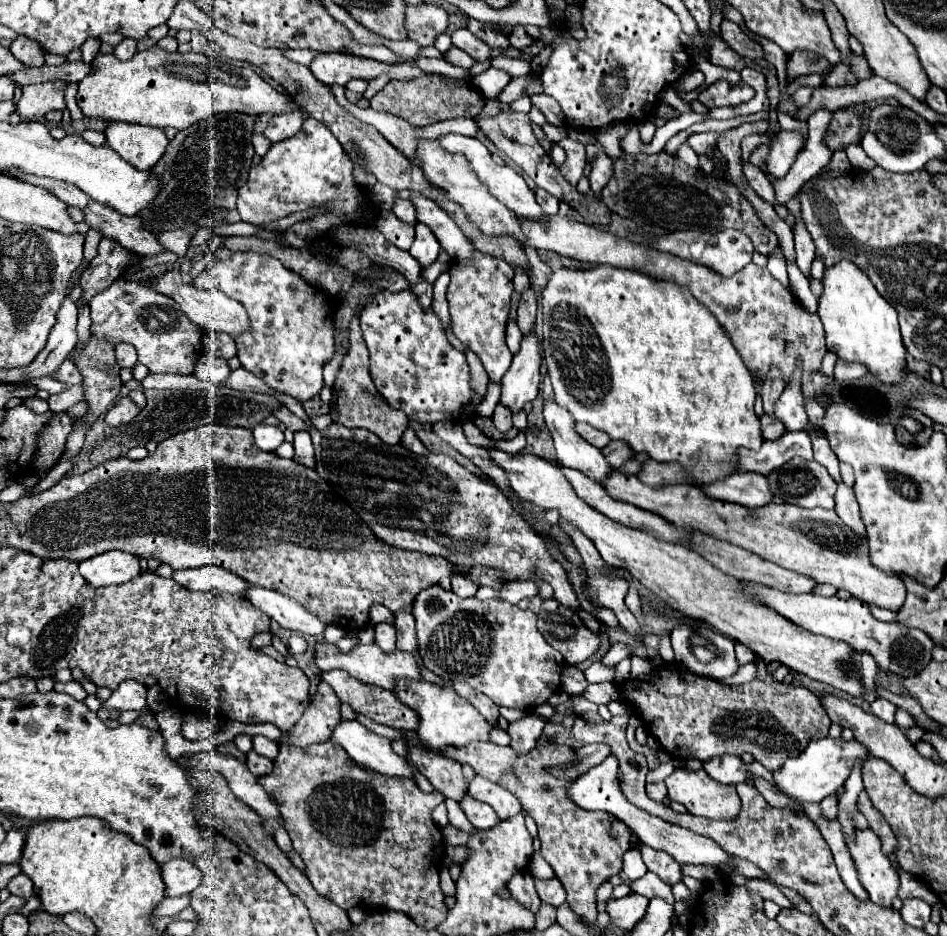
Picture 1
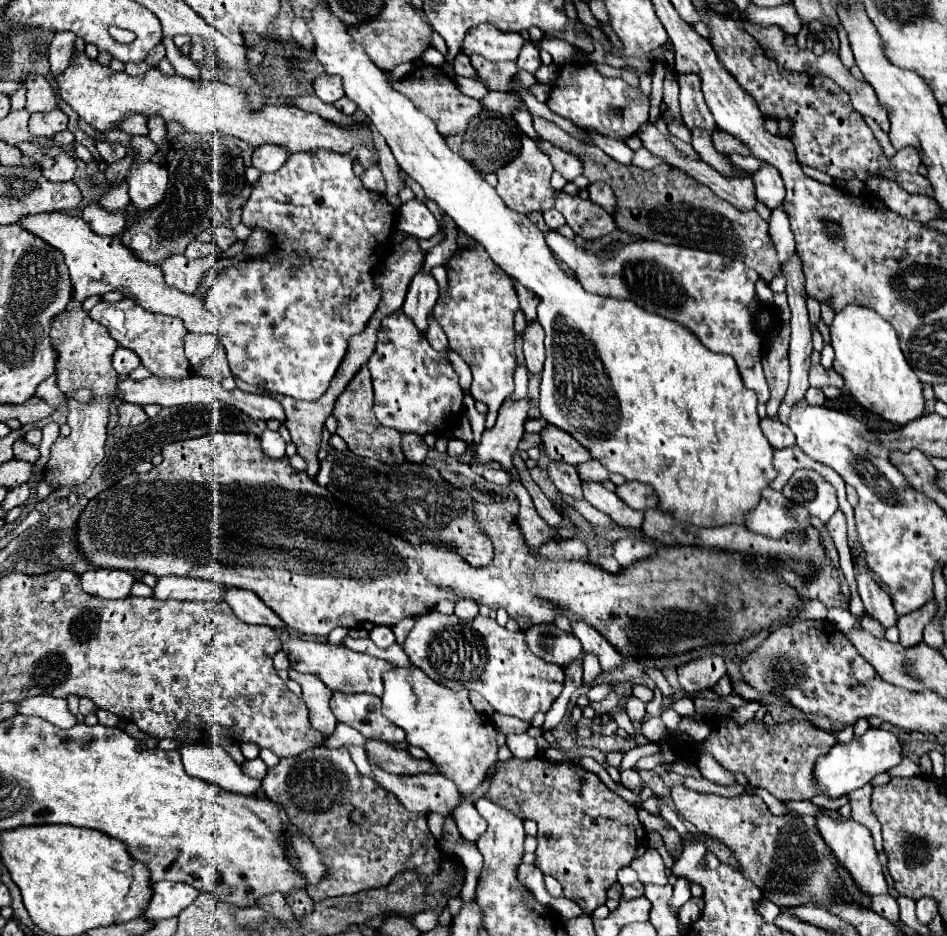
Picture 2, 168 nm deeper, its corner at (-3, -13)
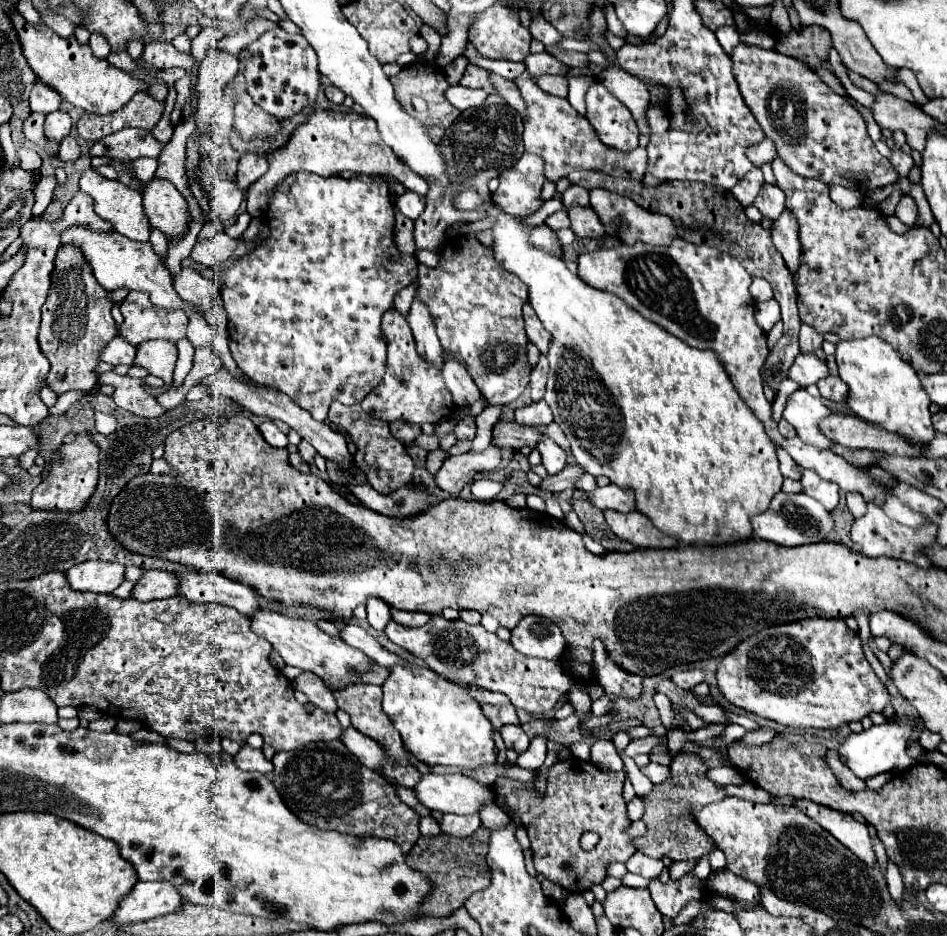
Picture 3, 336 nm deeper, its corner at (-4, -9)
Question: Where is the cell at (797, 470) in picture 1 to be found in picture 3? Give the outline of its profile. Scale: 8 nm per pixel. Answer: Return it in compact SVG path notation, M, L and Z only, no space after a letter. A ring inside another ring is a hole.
M803 470L801 484L805 488L805 494L819 500L829 512L835 510L835 506L839 502L839 486L835 482L819 478L819 474L813 470Z

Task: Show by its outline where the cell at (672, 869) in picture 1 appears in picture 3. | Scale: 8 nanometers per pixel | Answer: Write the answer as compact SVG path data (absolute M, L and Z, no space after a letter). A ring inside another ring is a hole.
M635 852L629 862L627 862L627 870L629 872L635 872L647 880L653 880L653 878L659 878L661 870L663 870L663 862L659 860L653 860L641 852Z

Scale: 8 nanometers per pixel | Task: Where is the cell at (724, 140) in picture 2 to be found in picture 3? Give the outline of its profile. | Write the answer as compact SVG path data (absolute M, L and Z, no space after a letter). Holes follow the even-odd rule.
M765 138L759 146L751 146L751 148L747 150L747 158L751 160L753 166L759 168L759 166L763 166L763 164L767 164L767 162L773 162L773 158L777 158L777 150L775 150L773 142Z

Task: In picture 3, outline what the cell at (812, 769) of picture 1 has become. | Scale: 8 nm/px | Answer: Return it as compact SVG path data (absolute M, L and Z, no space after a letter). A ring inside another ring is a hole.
M889 720L881 726L871 726L869 730L863 730L859 734L851 734L839 748L839 754L843 754L847 758L847 766L849 770L865 780L869 776L875 776L875 774L881 774L881 772L891 772L891 770L905 770L909 766L915 764L913 758L907 756L907 740L911 738L911 734L915 732L917 728L917 722L915 720Z

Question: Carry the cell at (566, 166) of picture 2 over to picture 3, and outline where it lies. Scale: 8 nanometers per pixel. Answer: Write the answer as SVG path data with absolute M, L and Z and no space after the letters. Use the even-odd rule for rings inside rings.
M523 72L519 78L513 80L521 92L521 98L527 106L527 118L523 120L525 124L525 130L523 130L523 142L525 142L525 152L533 152L537 156L543 158L545 162L545 168L543 168L543 174L549 182L557 182L559 178L567 176L571 170L601 170L603 174L609 174L609 176L623 176L623 178L635 178L635 180L641 180L643 174L645 174L645 168L647 168L647 150L645 148L635 148L631 152L619 152L619 150L613 150L613 148L607 148L601 144L601 140L597 138L593 126L589 124L589 120L585 116L581 116L565 98L557 98L553 94L547 94L543 92L537 84L535 84L535 78L529 74L529 72Z

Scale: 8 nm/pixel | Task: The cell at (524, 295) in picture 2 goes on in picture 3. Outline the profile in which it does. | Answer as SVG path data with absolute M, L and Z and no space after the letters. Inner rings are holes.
M529 302L523 306L523 316L525 316L525 330L527 330L529 340L539 348L541 354L547 354L549 352L549 344L551 344L551 334L543 328L541 320L537 318L537 314L531 308Z

